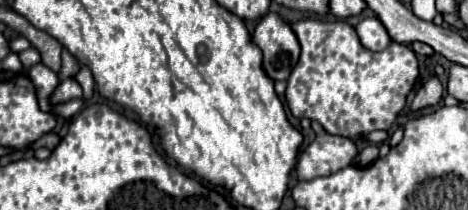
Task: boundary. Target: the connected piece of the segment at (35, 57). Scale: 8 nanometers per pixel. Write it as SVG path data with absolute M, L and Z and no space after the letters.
M29 47L29 49L25 49L25 51L17 53L17 55L19 55L21 63L23 63L23 73L27 73L27 69L29 69L31 65L35 65L35 63L41 61L41 59L39 59L39 51L35 51L33 47Z

